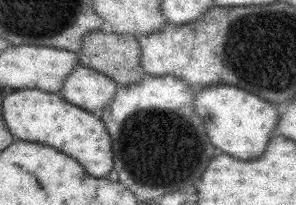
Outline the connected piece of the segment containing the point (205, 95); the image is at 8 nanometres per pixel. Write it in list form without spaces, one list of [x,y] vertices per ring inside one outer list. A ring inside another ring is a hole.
[[[232,86],[202,88],[195,93],[195,96],[194,110],[198,118],[204,122],[208,130],[206,134],[213,147],[240,160],[256,159],[265,151],[279,119],[274,104],[268,104],[268,101],[264,102],[259,96],[246,94],[244,90]],[[208,110],[210,110],[210,118],[208,118]]]

